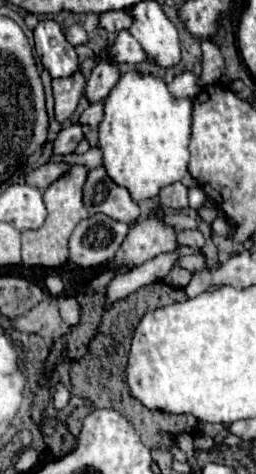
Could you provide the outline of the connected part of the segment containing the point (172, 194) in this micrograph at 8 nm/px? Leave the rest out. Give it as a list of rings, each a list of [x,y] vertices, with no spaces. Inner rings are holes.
[[[174,182],[174,184],[168,184],[160,190],[158,194],[160,198],[160,204],[166,206],[166,208],[188,208],[188,188],[182,184],[182,182]]]

